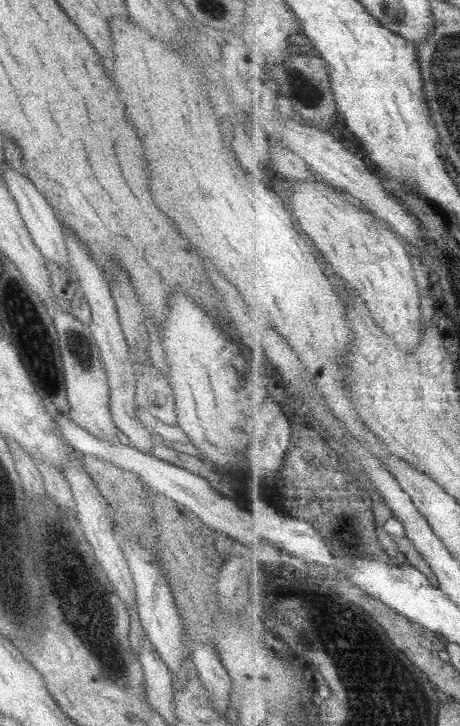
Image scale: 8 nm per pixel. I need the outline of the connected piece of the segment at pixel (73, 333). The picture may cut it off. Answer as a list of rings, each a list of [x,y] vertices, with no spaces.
[[[57,306],[53,312],[54,327],[58,334],[58,345],[62,361],[65,396],[69,410],[65,415],[76,425],[100,440],[117,440],[117,428],[108,410],[108,386],[106,375],[100,360],[98,346],[86,323],[81,323],[75,317],[65,313]]]

